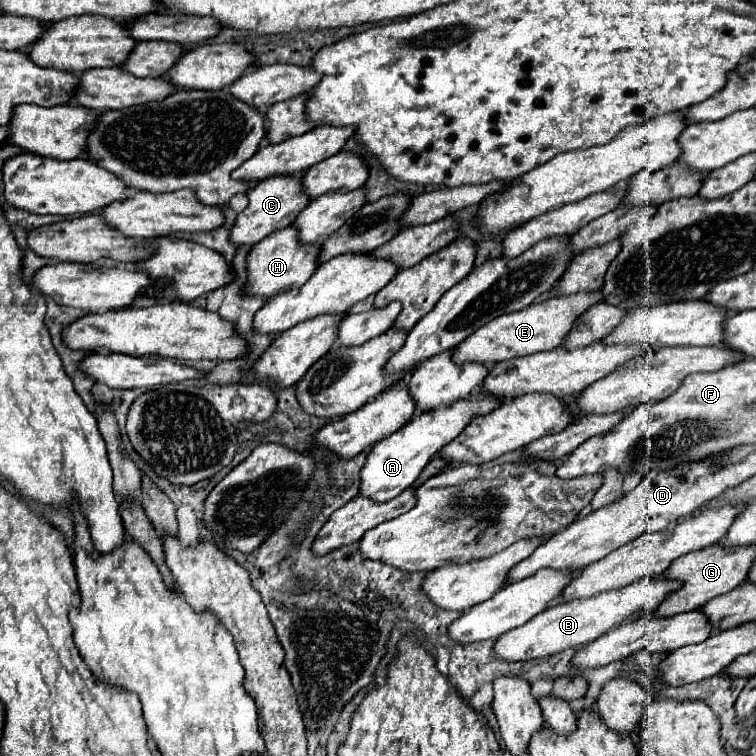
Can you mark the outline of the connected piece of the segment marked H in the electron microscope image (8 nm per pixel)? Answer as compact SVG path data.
M291 224L283 230L277 230L263 238L259 244L253 246L249 258L247 258L247 268L249 268L249 282L245 286L247 294L257 294L263 298L273 298L281 290L293 290L303 286L311 274L317 270L319 262L319 250L321 244L303 244L297 238L297 226Z

